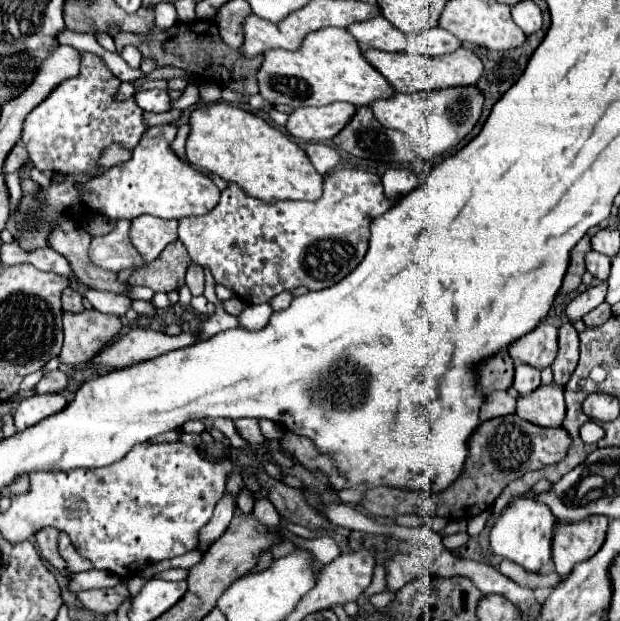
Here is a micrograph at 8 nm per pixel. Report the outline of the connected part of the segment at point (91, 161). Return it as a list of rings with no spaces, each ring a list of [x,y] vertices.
[[[80,52],[80,74],[58,84],[24,120],[22,140],[32,164],[42,172],[60,170],[68,174],[96,176],[102,174],[100,156],[106,148],[120,144],[132,152],[148,126],[144,124],[142,110],[134,98],[124,102],[114,100],[118,86],[120,80],[98,54]]]

